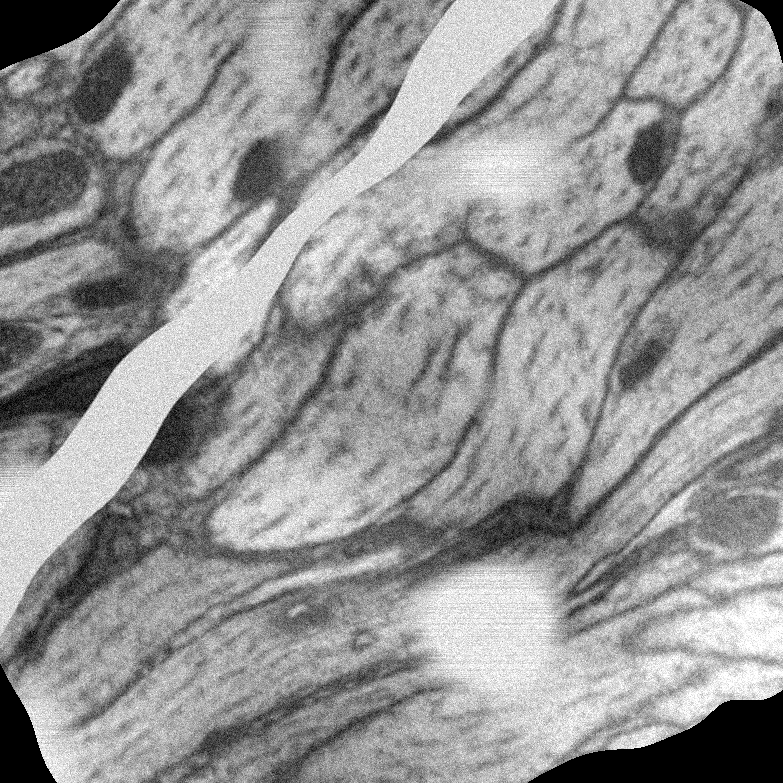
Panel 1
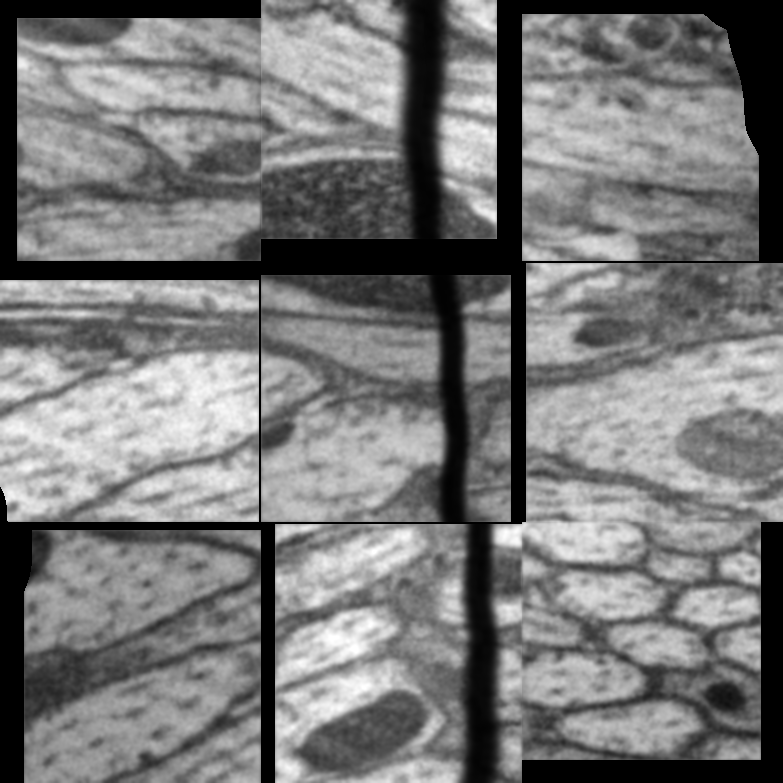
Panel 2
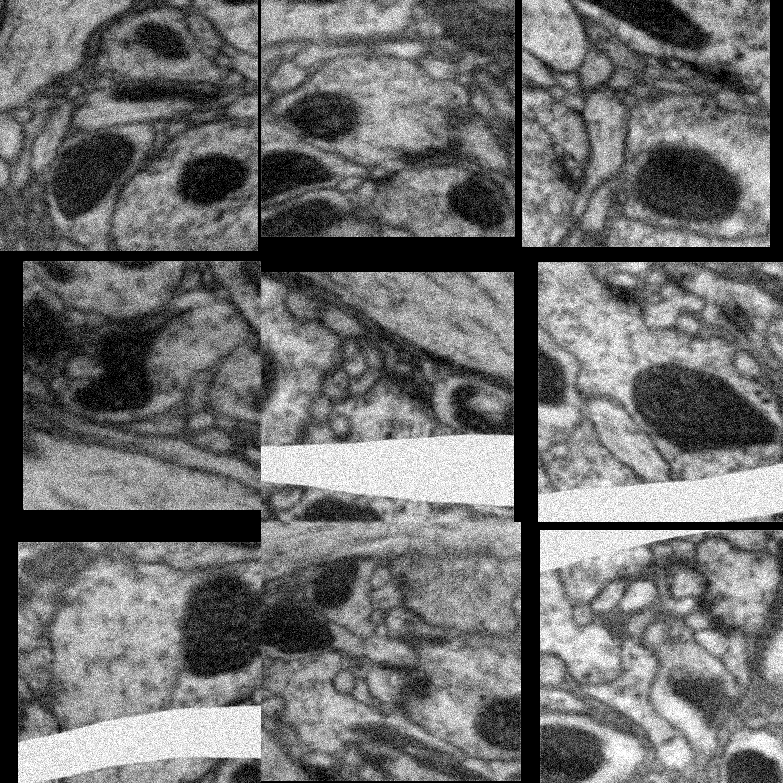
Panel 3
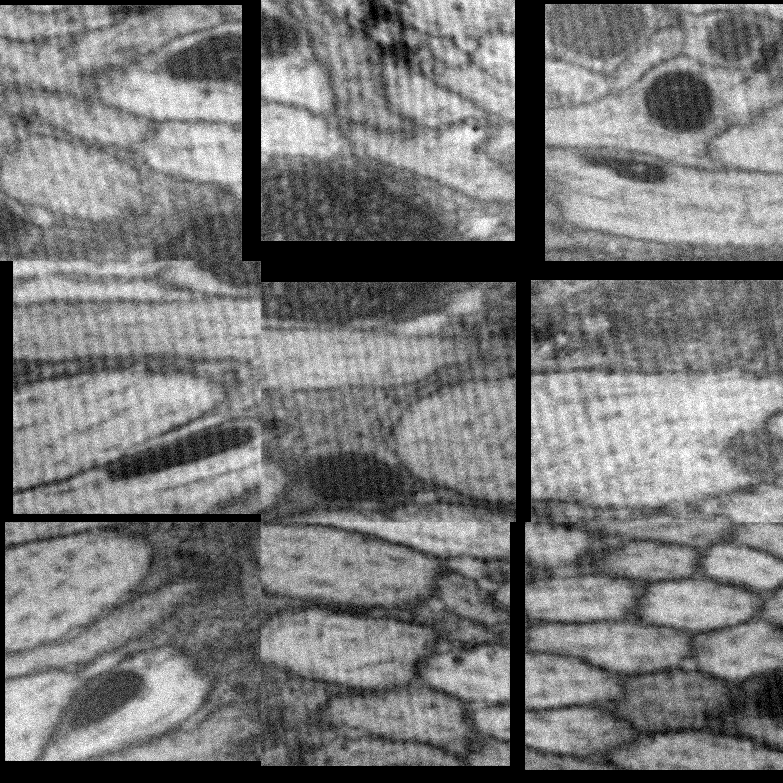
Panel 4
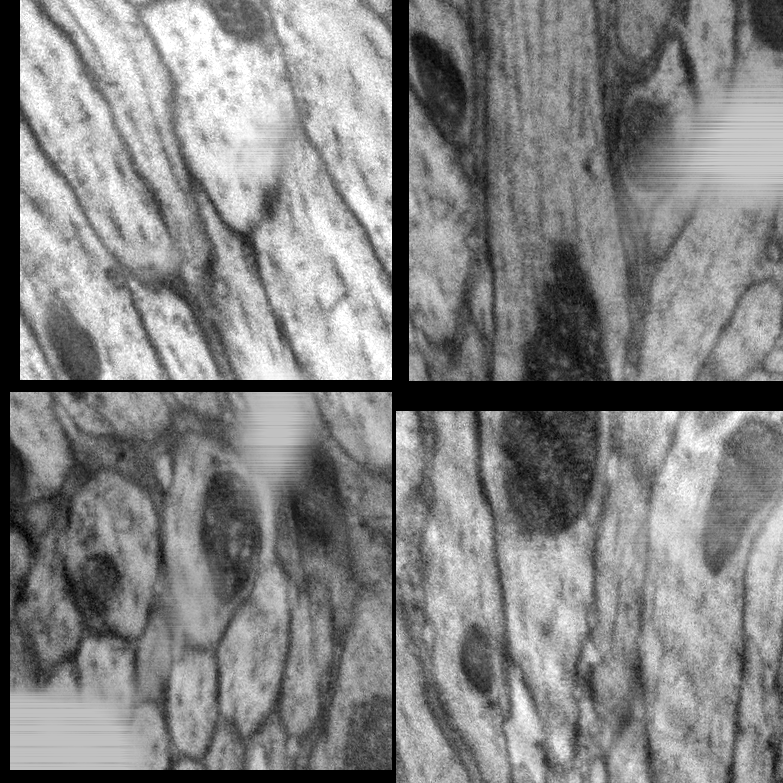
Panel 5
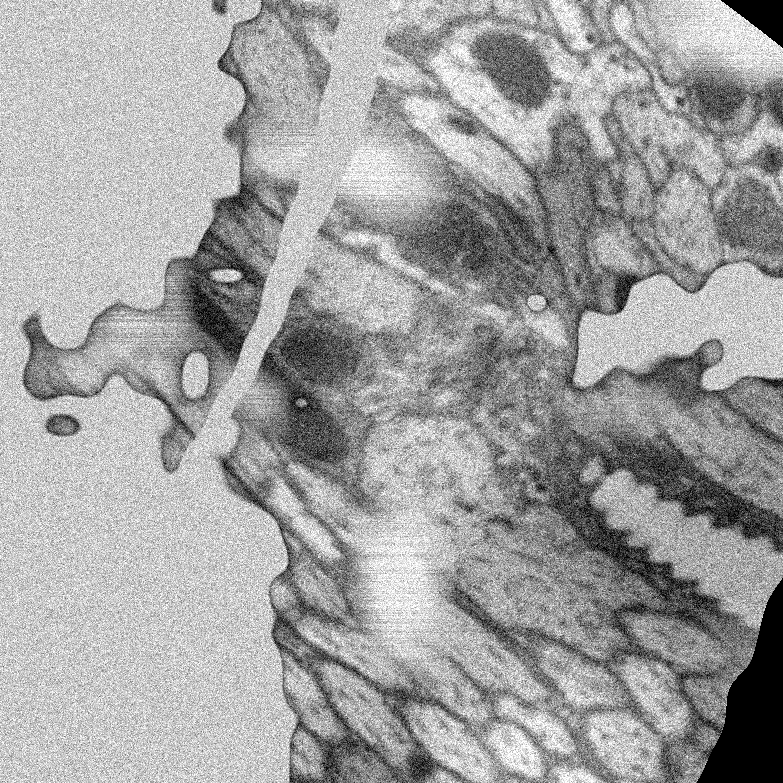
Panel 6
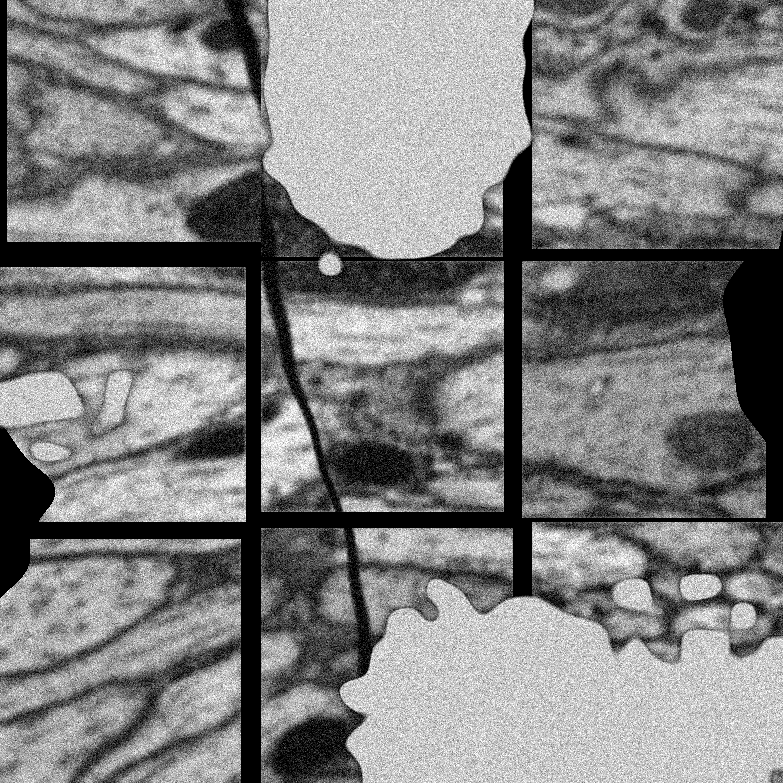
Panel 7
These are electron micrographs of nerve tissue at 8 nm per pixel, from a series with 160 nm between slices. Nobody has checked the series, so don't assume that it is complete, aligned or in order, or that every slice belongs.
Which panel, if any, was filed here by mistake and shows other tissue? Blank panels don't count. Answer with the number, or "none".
3

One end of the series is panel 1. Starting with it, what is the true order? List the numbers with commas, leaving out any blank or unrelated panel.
1, 5, 2, 7, 4, 6

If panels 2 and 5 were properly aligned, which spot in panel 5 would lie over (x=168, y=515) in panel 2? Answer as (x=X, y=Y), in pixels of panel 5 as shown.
(x=287, y=152)

